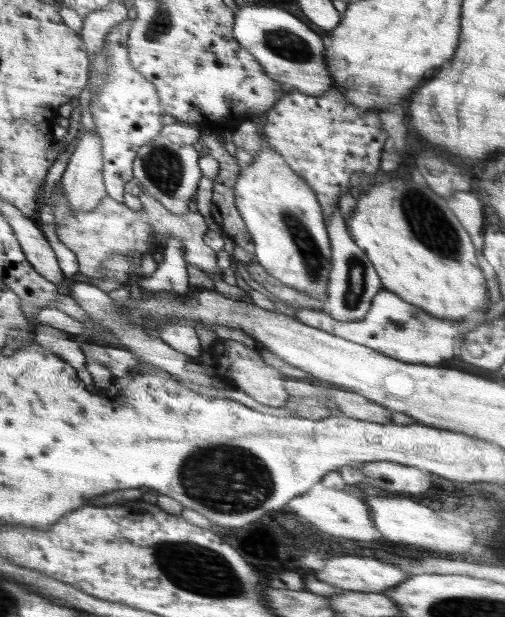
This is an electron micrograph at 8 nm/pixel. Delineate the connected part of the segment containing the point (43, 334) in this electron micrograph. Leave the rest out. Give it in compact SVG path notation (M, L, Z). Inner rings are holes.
M37 324L33 333L39 346L58 354L75 369L86 367L86 357L78 342L71 335L45 324Z

